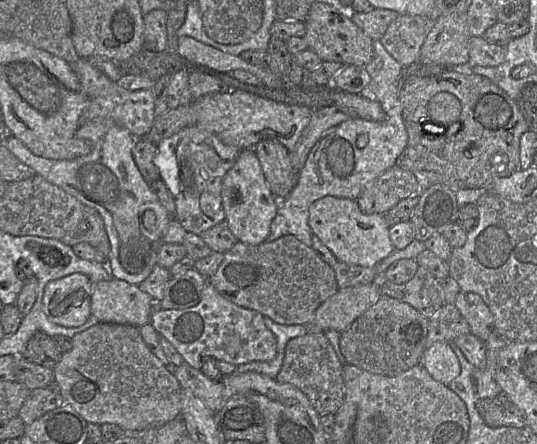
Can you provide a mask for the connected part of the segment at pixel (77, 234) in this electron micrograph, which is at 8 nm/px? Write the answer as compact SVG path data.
M84 205L84 215L81 222L60 241L70 247L86 242L100 252L105 260L109 257L110 242L103 219L97 210L86 205Z

